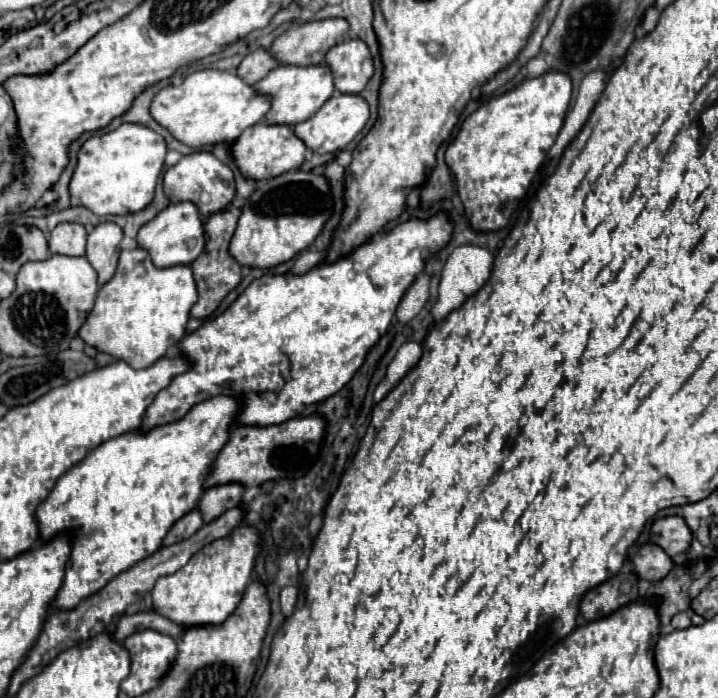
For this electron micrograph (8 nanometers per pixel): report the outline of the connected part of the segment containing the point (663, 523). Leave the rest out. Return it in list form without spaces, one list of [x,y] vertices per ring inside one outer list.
[[[663,517],[653,523],[651,539],[663,547],[667,555],[677,559],[677,555],[687,553],[691,547],[691,529],[687,529],[687,523],[681,517]]]

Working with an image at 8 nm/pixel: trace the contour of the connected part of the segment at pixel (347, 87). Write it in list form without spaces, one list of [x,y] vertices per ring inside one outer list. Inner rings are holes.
[[[343,39],[329,49],[325,63],[333,69],[335,87],[341,93],[361,93],[373,77],[373,55],[365,41]]]

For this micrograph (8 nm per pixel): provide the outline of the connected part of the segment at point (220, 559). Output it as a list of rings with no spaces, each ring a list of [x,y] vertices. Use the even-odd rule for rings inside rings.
[[[237,525],[227,537],[197,551],[185,567],[161,577],[153,587],[153,609],[183,627],[223,623],[239,605],[259,553],[259,533],[251,525]]]

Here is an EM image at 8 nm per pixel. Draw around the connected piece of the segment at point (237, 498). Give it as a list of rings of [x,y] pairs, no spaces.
[[[225,483],[225,485],[213,485],[205,489],[201,501],[199,501],[199,511],[205,519],[205,523],[217,519],[223,515],[227,509],[233,509],[241,503],[245,487],[241,483]]]

